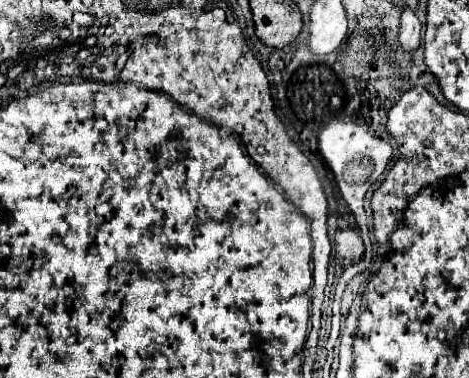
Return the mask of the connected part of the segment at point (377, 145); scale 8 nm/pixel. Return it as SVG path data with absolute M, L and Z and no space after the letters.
M330 121L330 123L322 129L322 133L318 135L318 151L320 151L320 155L324 157L324 161L328 163L328 167L332 169L334 179L336 179L336 185L338 185L338 189L340 189L340 193L342 193L342 199L348 203L352 215L356 217L356 223L358 223L358 227L360 227L360 235L362 235L364 245L366 245L366 253L364 253L362 261L346 267L346 269L342 271L340 279L338 279L338 285L336 285L332 306L331 332L325 344L327 353L334 353L333 348L337 343L340 333L339 329L341 327L341 297L343 296L346 283L348 283L354 275L358 275L358 273L362 273L364 269L368 269L370 259L372 259L372 243L370 243L370 237L368 237L368 219L366 219L366 213L364 213L364 195L366 195L366 191L380 179L380 175L384 173L384 169L386 169L386 165L388 165L388 161L390 161L390 157L392 157L392 147L390 147L384 139L370 135L366 127L362 127L362 125L354 123L354 121Z

